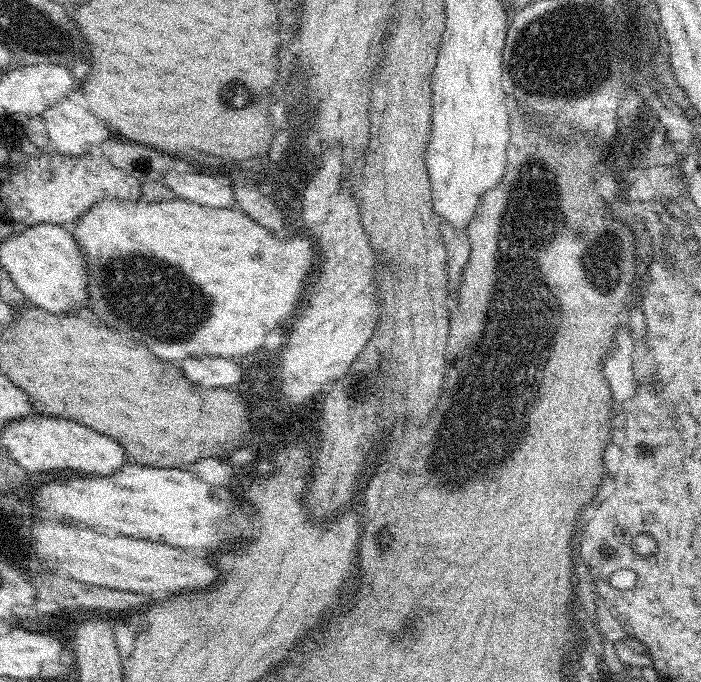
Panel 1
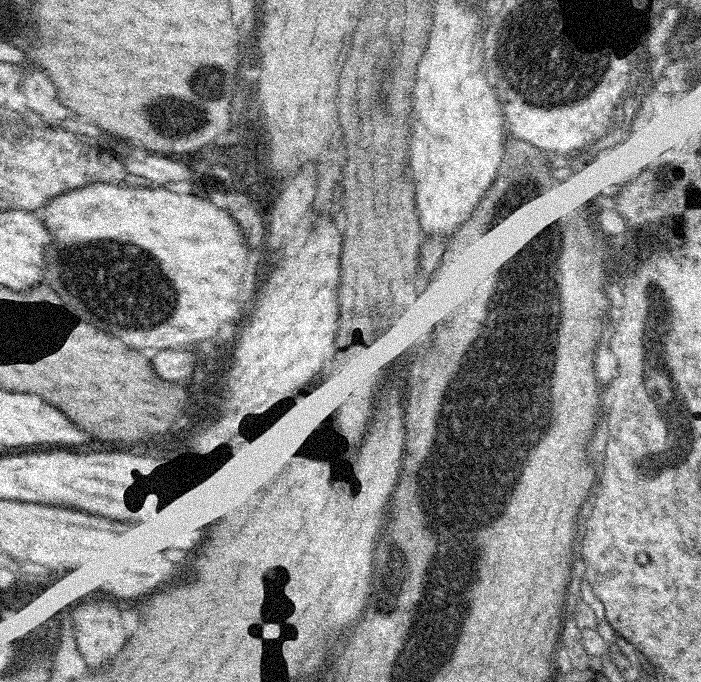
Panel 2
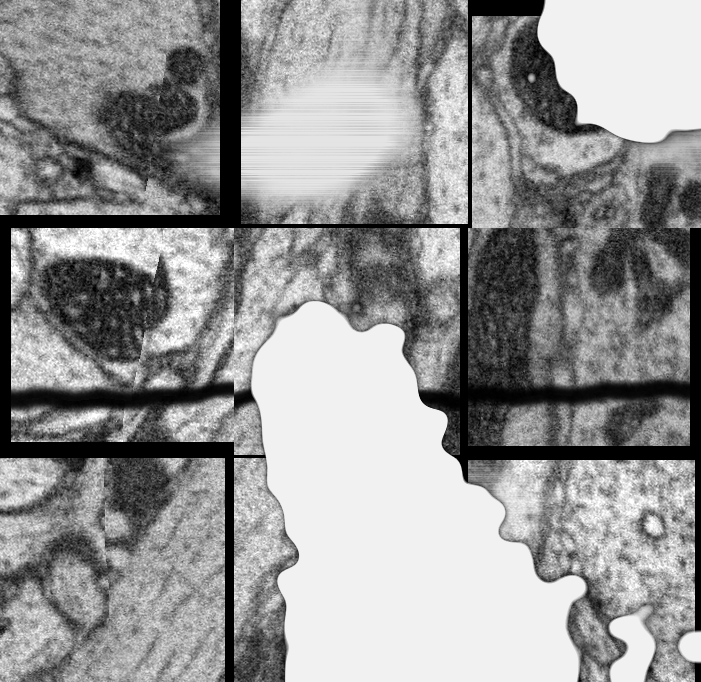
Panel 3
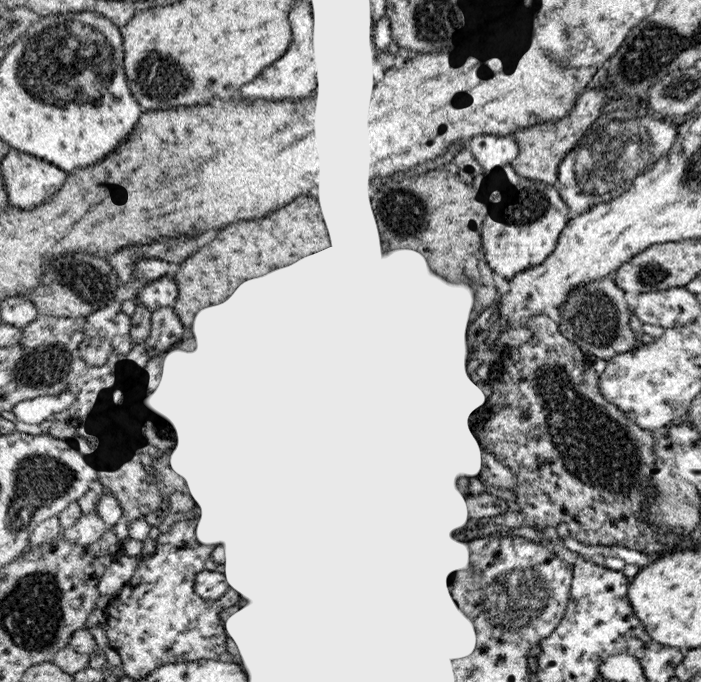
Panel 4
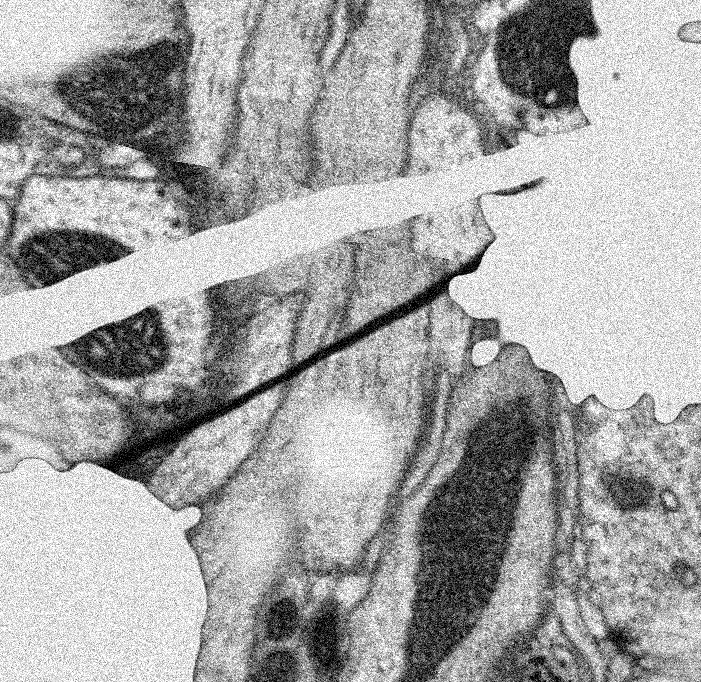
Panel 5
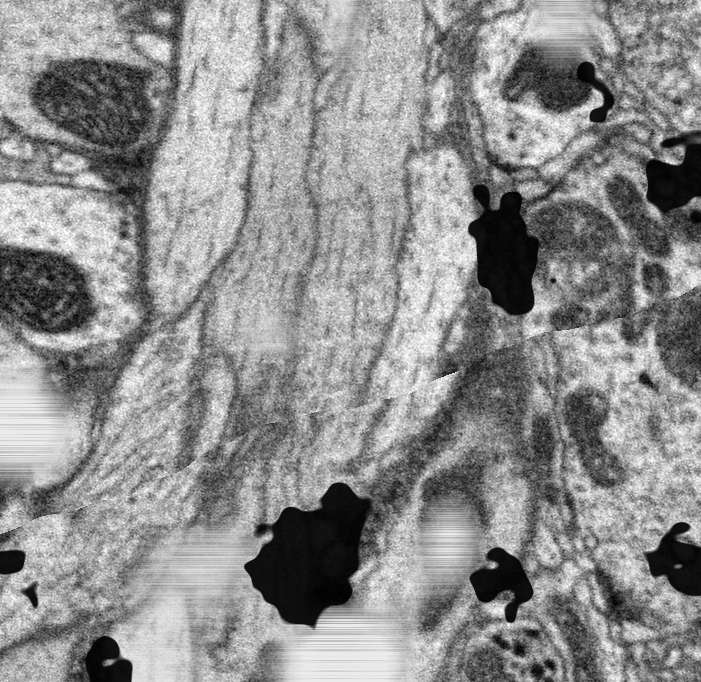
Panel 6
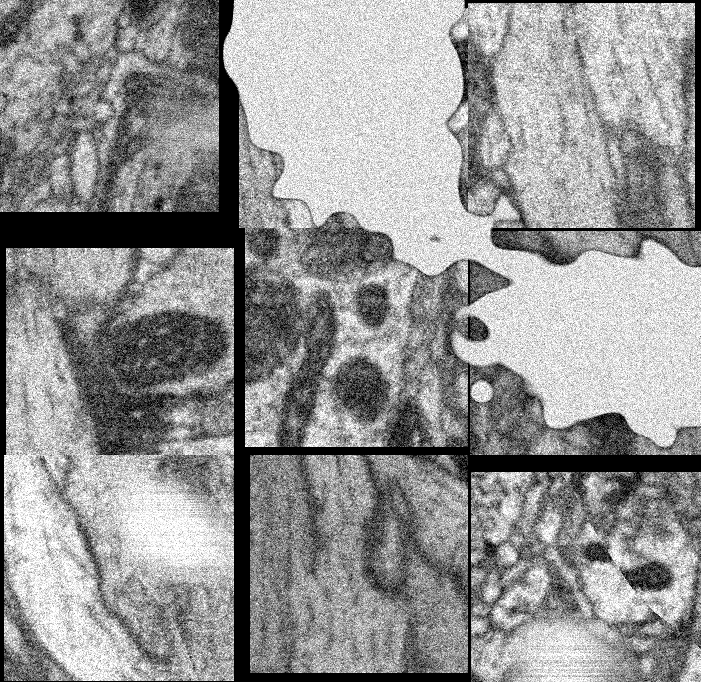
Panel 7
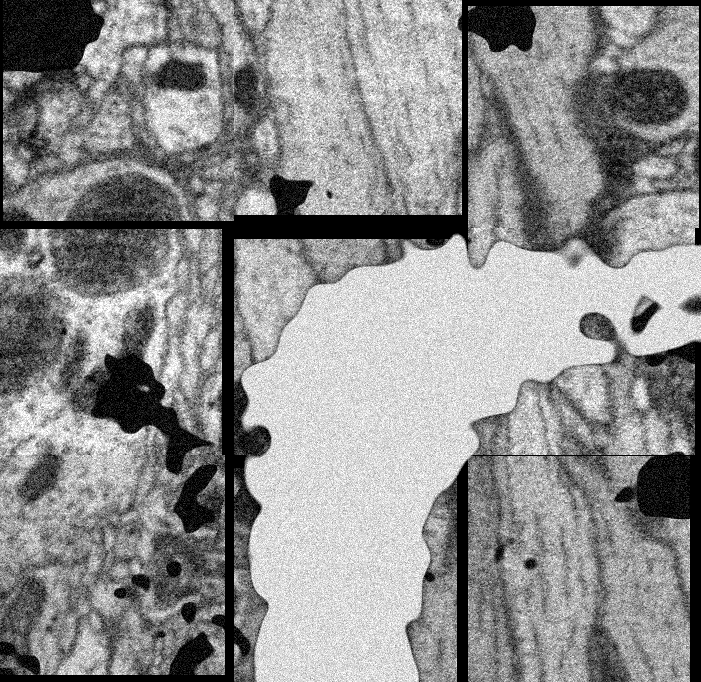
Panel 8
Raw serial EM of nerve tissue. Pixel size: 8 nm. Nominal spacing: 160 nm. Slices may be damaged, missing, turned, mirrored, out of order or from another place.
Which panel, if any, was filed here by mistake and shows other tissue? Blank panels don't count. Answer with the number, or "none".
4

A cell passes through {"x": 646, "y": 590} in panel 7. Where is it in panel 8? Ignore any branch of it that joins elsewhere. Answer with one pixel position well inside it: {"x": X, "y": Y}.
{"x": 183, "y": 106}

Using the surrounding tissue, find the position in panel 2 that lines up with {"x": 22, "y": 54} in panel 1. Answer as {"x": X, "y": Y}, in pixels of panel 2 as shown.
{"x": 18, "y": 49}

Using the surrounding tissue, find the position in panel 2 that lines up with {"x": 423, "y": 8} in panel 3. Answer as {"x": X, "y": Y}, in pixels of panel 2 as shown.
{"x": 409, "y": 12}

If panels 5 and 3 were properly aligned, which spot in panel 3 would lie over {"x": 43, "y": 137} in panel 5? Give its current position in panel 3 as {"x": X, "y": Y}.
{"x": 11, "y": 147}

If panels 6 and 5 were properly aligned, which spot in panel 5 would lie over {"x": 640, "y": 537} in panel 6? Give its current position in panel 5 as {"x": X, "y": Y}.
{"x": 645, "y": 561}

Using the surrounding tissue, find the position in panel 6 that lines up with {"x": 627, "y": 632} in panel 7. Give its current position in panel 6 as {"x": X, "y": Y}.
{"x": 519, "y": 179}

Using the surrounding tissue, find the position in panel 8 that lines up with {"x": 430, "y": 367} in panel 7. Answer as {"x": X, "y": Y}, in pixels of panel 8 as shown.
{"x": 187, "y": 379}

